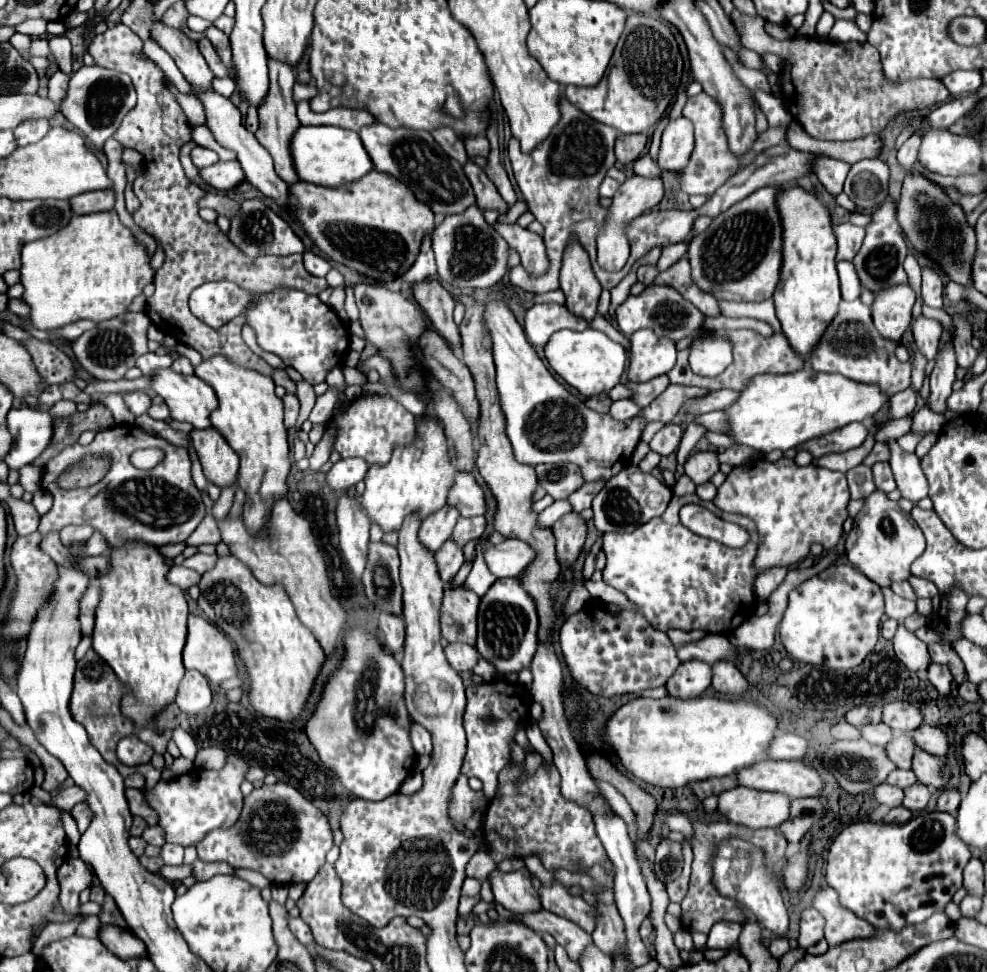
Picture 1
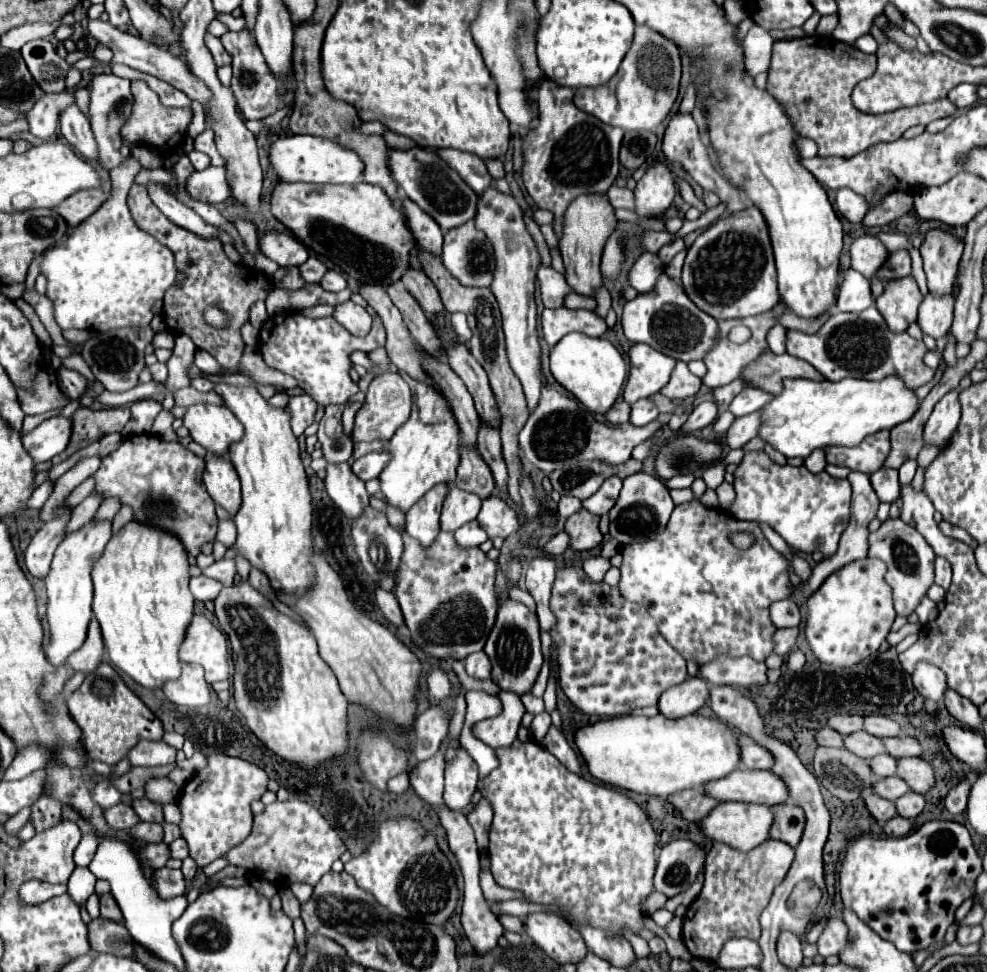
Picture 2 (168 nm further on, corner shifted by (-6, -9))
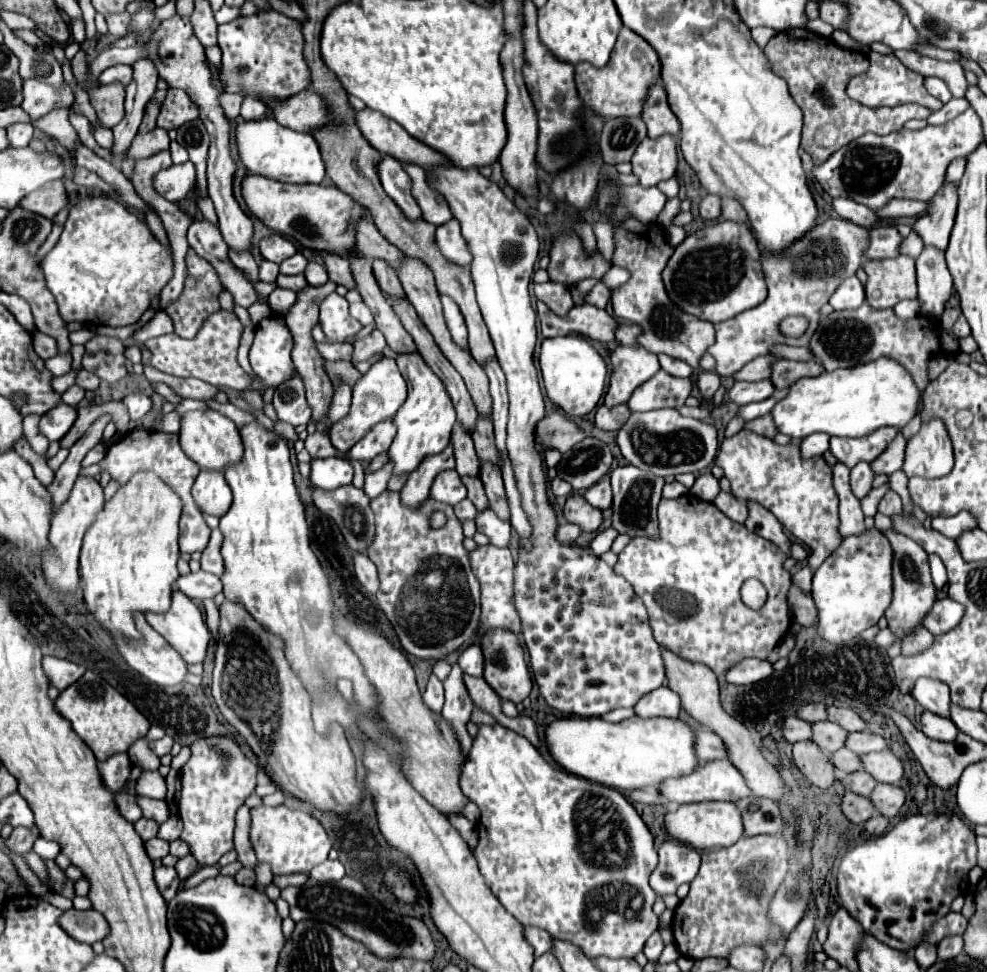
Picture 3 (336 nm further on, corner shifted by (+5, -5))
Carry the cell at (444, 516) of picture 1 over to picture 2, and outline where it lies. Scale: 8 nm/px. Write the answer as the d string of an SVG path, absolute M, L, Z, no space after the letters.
M450 488L442 506L440 516L440 530L442 532L456 532L462 524L468 524L478 516L478 508L482 500L470 492L460 488Z

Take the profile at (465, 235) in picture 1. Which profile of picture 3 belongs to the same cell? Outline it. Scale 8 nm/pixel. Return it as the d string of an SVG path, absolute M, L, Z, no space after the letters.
M455 218L437 228L437 244L439 244L439 248L441 248L441 252L447 260L451 260L459 266L469 266L471 264L473 256L467 248L465 238L461 236L459 222Z

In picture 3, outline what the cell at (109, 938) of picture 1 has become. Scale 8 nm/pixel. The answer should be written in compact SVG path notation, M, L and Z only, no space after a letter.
M67 910L59 918L59 926L73 936L75 940L83 940L85 944L93 944L103 940L109 932L107 920L95 910Z

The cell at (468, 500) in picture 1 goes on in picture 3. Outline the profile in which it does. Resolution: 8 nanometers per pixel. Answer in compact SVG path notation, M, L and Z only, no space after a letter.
M485 510L485 512L477 514L477 532L485 534L493 546L505 548L509 544L509 536L511 536L511 524L497 518L497 514L493 510Z

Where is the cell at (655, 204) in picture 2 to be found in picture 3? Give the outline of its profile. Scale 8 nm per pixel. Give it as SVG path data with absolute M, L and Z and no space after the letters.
M663 134L659 138L645 138L635 150L631 164L633 174L639 176L641 186L657 186L661 180L669 180L677 170L677 136Z

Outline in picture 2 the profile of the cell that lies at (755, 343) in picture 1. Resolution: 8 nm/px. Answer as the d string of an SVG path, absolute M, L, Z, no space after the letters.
M764 350L738 376L738 380L742 380L746 386L760 388L768 394L778 394L782 390L782 380L784 378L822 380L820 372L814 372L814 366L806 364L806 360L798 360L790 354L778 356L772 350Z

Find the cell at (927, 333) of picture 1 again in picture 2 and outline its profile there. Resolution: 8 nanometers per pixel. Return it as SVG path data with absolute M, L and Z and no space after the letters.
M928 294L918 310L918 324L922 328L922 334L932 336L934 340L946 336L952 324L952 306L954 306L952 294L944 298Z

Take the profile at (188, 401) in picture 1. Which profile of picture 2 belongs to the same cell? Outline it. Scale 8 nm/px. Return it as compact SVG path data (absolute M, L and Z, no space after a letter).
M192 404L182 420L192 440L216 456L226 454L228 446L242 438L242 424L226 406Z

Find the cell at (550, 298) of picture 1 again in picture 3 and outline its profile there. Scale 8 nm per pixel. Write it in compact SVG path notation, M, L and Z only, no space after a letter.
M597 282L595 284L595 288L587 294L587 298L585 298L589 304L593 304L593 306L597 306L597 308L605 308L607 304L609 304L609 300L611 300L611 290L605 286L605 284L601 284L601 282Z

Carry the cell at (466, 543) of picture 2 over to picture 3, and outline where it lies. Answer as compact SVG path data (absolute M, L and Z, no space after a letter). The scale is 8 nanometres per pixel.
M461 500L459 504L455 504L455 514L457 514L457 518L461 520L461 522L465 522L465 520L469 520L469 518L475 518L477 516L477 512L475 512L475 506L471 504L471 500Z

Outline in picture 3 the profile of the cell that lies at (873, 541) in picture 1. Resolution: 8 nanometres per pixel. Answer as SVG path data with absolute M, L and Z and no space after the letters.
M885 532L889 538L895 558L893 558L893 602L885 612L885 618L889 622L889 630L895 634L895 640L903 640L909 634L915 632L915 628L923 626L923 620L931 612L935 600L937 600L937 588L929 574L929 562L927 552L909 536L899 532Z

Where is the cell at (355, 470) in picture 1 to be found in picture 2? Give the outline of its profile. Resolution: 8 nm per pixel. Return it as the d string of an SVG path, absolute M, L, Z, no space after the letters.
M386 450L384 452L372 452L372 454L366 454L362 456L362 460L356 460L352 464L352 472L362 480L362 482L368 482L372 478L378 478L386 460L390 460L390 456L386 456Z

